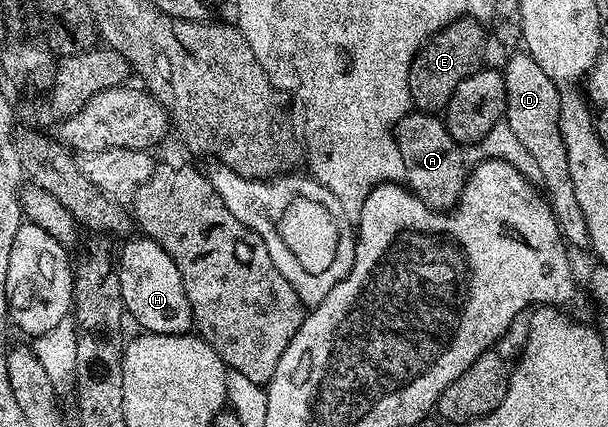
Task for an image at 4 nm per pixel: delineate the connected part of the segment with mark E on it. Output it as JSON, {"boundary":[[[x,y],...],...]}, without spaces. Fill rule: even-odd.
{"boundary":[[[463,16],[460,20],[451,22],[443,30],[439,30],[417,52],[417,57],[411,62],[409,71],[409,89],[413,99],[412,107],[418,112],[440,113],[451,102],[451,94],[455,94],[455,86],[463,82],[471,74],[475,74],[482,67],[485,56],[485,36],[487,40],[487,28],[482,21],[473,20],[470,16]]]}

